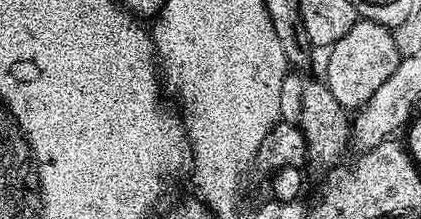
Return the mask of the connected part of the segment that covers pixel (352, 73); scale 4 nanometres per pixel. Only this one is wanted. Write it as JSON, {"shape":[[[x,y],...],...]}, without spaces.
{"shape":[[[365,19],[355,21],[352,31],[329,46],[327,53],[330,54],[326,57],[326,86],[332,91],[336,103],[348,111],[357,111],[368,103],[384,81],[396,71],[400,60],[393,32],[387,26]]]}

